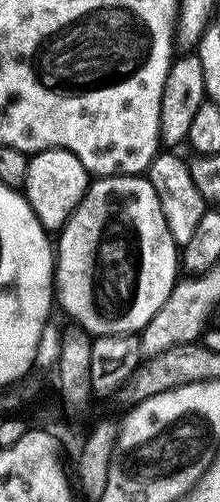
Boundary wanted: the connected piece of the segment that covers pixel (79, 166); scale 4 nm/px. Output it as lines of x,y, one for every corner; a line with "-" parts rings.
59,148
35,151
28,159
28,171
22,187
24,199
30,204
34,216
49,232
59,231
72,217
77,206
85,201
90,175
88,169
74,156
74,152

